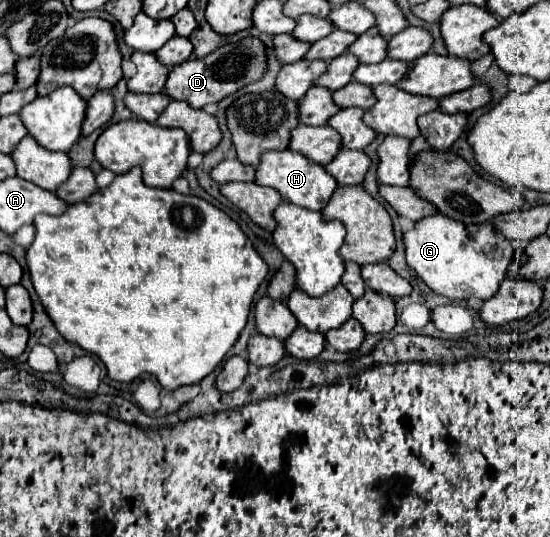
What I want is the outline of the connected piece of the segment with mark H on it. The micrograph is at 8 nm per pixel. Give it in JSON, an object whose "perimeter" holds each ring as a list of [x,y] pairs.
{"perimeter":[[[281,150],[281,152],[263,152],[259,166],[255,170],[255,184],[259,186],[271,186],[275,188],[283,200],[319,212],[327,206],[333,190],[337,188],[335,180],[327,176],[325,168],[319,164],[311,164],[303,154],[291,152],[291,150]]]}

